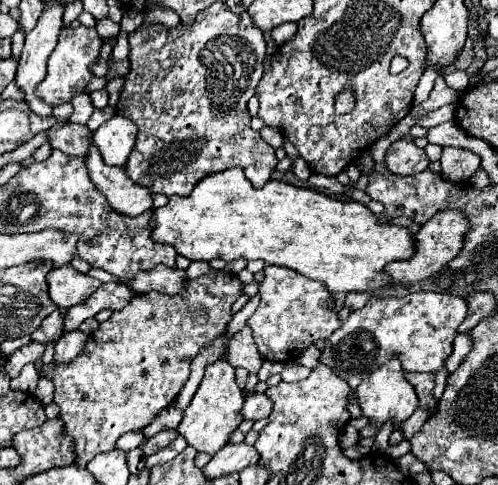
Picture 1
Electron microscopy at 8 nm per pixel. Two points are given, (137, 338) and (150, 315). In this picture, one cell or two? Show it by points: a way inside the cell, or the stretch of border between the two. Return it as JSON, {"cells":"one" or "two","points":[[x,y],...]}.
{"cells":"one","points":[[140,319]]}

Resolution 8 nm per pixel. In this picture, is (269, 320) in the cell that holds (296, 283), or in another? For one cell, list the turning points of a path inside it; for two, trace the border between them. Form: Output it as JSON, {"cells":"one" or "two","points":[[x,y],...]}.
{"cells":"one","points":[[282,300]]}

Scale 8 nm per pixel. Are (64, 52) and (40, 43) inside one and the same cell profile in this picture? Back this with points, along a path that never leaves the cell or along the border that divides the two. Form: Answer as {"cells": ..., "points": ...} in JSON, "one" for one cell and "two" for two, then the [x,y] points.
{"cells":"two","points":[[52,107],[52,105],[43,101],[36,94],[36,88],[46,77],[49,55],[57,46],[61,29],[64,28]]}

